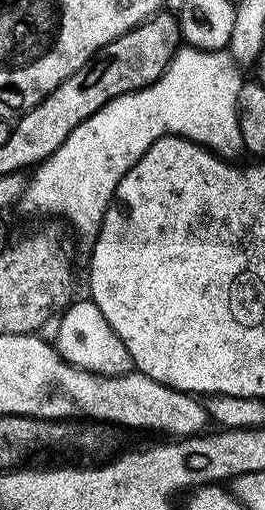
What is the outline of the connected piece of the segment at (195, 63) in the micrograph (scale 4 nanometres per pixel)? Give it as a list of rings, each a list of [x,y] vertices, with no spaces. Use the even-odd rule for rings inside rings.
[[[180,49],[172,56],[168,67],[148,87],[141,91],[130,91],[128,94],[110,101],[98,109],[82,125],[78,125],[62,141],[62,145],[49,159],[45,159],[31,172],[24,184],[22,204],[28,215],[61,215],[72,222],[72,227],[80,235],[94,237],[100,231],[100,222],[104,219],[118,181],[154,145],[154,141],[168,135],[179,135],[192,143],[208,148],[221,159],[236,161],[239,155],[245,154],[242,141],[242,129],[238,121],[238,93],[242,82],[241,72],[231,53],[222,51],[197,51]]]

